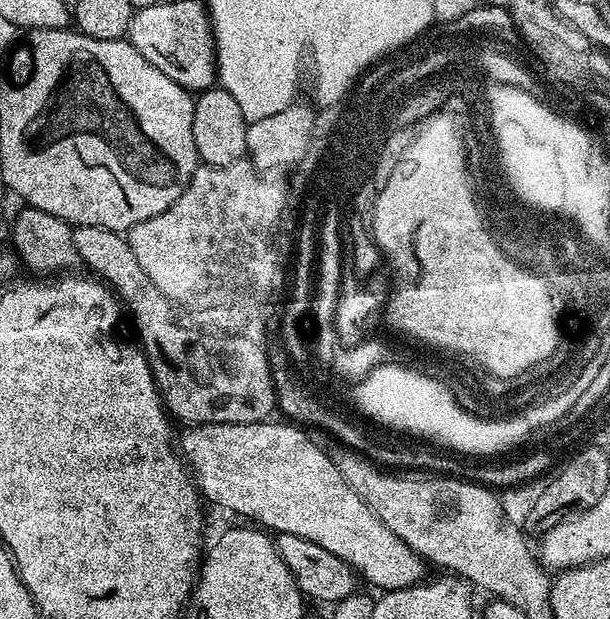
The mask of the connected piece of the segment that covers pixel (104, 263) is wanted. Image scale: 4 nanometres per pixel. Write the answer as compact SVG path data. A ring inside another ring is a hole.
M78 225L73 230L73 242L75 243L75 251L77 252L80 264L86 265L86 270L92 271L98 278L104 280L105 284L117 294L122 306L133 316L133 325L137 328L137 333L141 336L139 340L140 348L143 350L145 357L149 360L149 366L153 372L153 378L157 384L157 390L161 392L161 399L165 403L166 410L178 422L189 421L185 423L192 423L193 425L238 425L239 423L255 423L256 421L263 421L269 419L274 415L278 408L277 395L274 389L275 379L273 373L269 370L269 357L261 350L261 345L257 341L252 341L249 337L241 337L240 332L226 333L224 331L202 331L200 328L192 329L189 325L180 325L179 322L173 321L173 313L175 314L175 306L173 302L167 300L163 295L163 291L159 291L159 287L155 287L155 283L151 283L151 279L147 279L147 271L143 271L143 267L139 267L139 259L135 259L135 251L131 251L129 246L128 236L111 231L102 225Z

